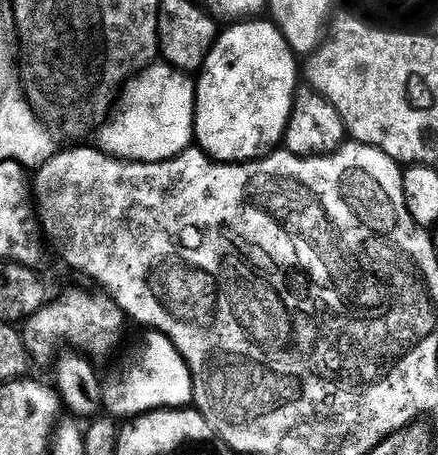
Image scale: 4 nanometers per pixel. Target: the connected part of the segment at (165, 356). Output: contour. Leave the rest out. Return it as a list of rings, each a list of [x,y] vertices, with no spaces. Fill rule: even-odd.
[[[148,330],[144,335],[148,343],[143,349],[139,364],[133,366],[130,372],[123,372],[118,379],[115,389],[119,395],[109,395],[106,398],[106,412],[112,418],[132,419],[164,408],[182,408],[188,406],[192,400],[193,379],[181,353],[169,337],[157,330]]]

